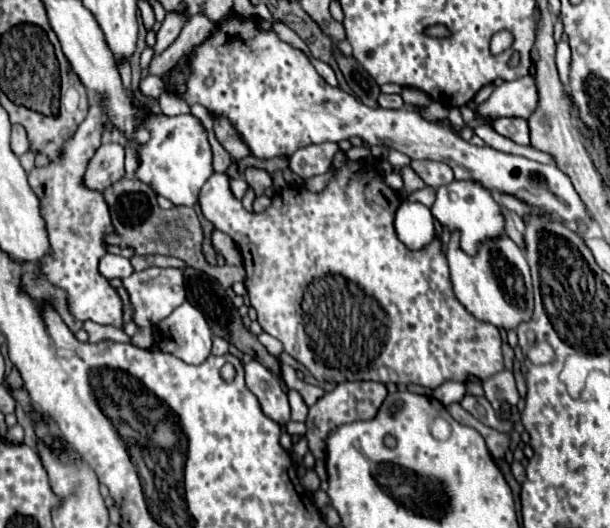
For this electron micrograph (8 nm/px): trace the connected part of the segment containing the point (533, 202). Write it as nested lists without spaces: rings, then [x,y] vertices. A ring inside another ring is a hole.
[[[238,16],[226,18],[222,24],[216,26],[216,30],[210,34],[208,40],[204,40],[188,58],[180,62],[182,66],[188,68],[190,78],[186,92],[182,98],[188,104],[202,104],[206,106],[212,114],[224,114],[230,118],[232,126],[242,134],[246,144],[250,146],[252,154],[256,158],[268,160],[274,156],[290,156],[298,146],[308,146],[308,144],[320,144],[320,142],[340,142],[348,140],[352,136],[362,138],[366,144],[382,144],[390,150],[404,152],[406,156],[414,158],[426,158],[426,160],[438,160],[450,164],[454,170],[456,180],[472,180],[482,184],[490,192],[500,192],[500,194],[512,194],[520,202],[526,202],[530,206],[540,208],[542,212],[554,216],[556,220],[560,218],[566,224],[578,224],[578,222],[588,222],[588,210],[578,192],[574,190],[570,178],[554,164],[540,164],[534,160],[528,160],[524,156],[512,156],[498,152],[490,146],[478,148],[460,136],[456,136],[452,130],[446,126],[440,126],[436,122],[424,120],[416,110],[410,108],[400,108],[400,110],[384,110],[384,108],[368,108],[362,102],[358,102],[354,96],[348,92],[330,86],[310,64],[310,60],[296,48],[288,46],[282,42],[276,32],[266,32],[262,30],[254,20],[242,20]]]

